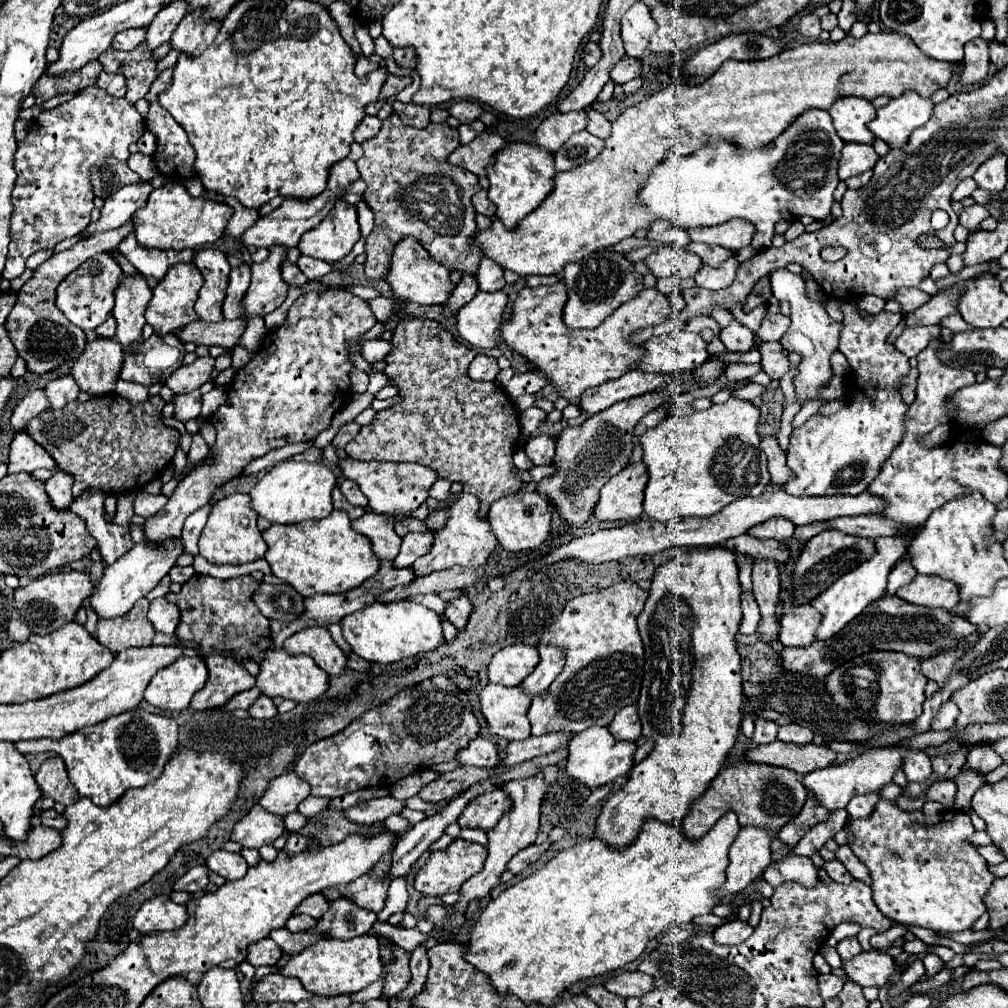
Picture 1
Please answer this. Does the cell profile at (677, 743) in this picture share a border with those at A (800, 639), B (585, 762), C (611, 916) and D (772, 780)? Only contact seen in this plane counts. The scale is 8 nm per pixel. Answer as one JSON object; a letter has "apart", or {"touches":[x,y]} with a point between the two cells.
{"A":"apart","B":{"touches":[629,771]},"C":{"touches":[636,836]},"D":{"touches":[701,795]}}

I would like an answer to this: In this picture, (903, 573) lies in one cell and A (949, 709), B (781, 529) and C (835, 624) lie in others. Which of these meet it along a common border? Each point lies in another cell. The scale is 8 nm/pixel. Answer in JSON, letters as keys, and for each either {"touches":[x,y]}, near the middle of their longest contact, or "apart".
{"A":"apart","B":"apart","C":{"touches":[890,571]}}

